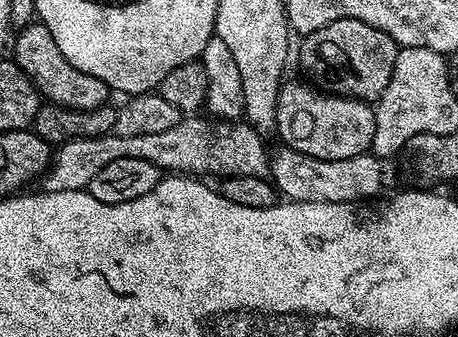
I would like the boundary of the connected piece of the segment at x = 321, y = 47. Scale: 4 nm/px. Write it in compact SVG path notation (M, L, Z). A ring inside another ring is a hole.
M330 21L330 25L322 25L322 29L303 36L302 43L308 54L309 69L325 83L323 86L329 92L350 99L375 101L386 85L390 85L398 45L385 31L366 25L366 21Z

